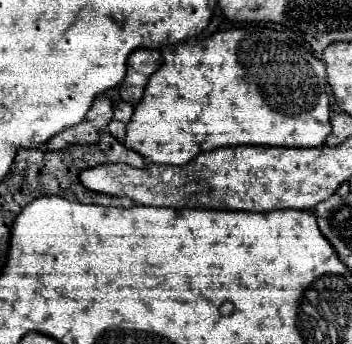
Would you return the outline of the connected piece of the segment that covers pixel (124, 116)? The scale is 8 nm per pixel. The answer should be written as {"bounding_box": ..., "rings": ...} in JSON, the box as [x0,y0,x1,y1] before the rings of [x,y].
{"bounding_box":[115,101,133,123],"rings":[[[119,101],[119,103],[115,105],[115,119],[127,123],[127,121],[131,119],[131,115],[133,115],[133,105],[131,105],[131,103]]]}

